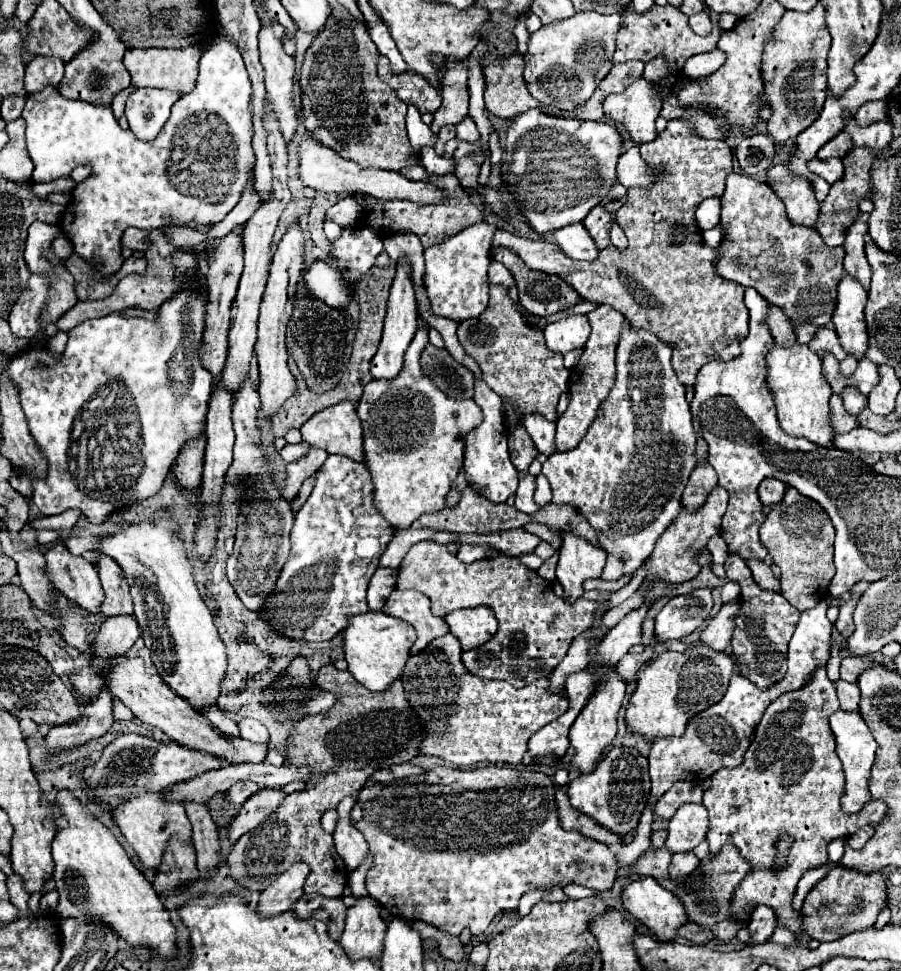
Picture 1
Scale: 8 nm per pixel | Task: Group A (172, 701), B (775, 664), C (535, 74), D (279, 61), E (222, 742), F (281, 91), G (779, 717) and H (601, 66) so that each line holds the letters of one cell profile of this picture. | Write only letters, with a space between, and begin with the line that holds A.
A E
B
C H
D F
G

